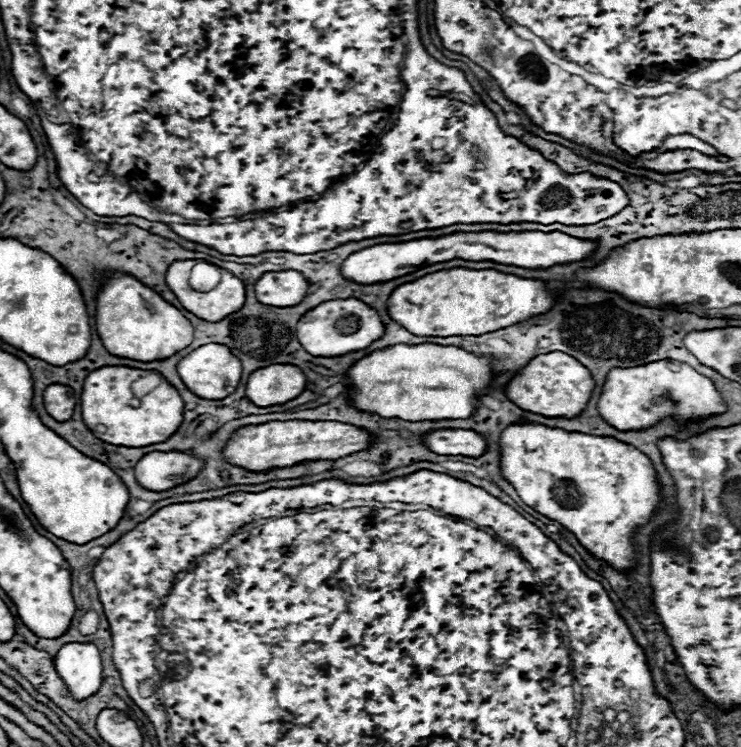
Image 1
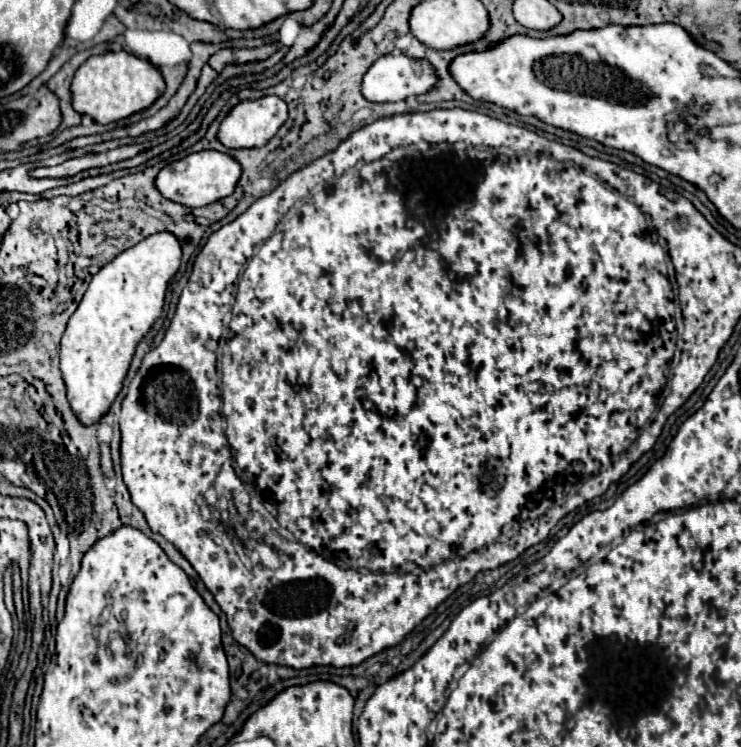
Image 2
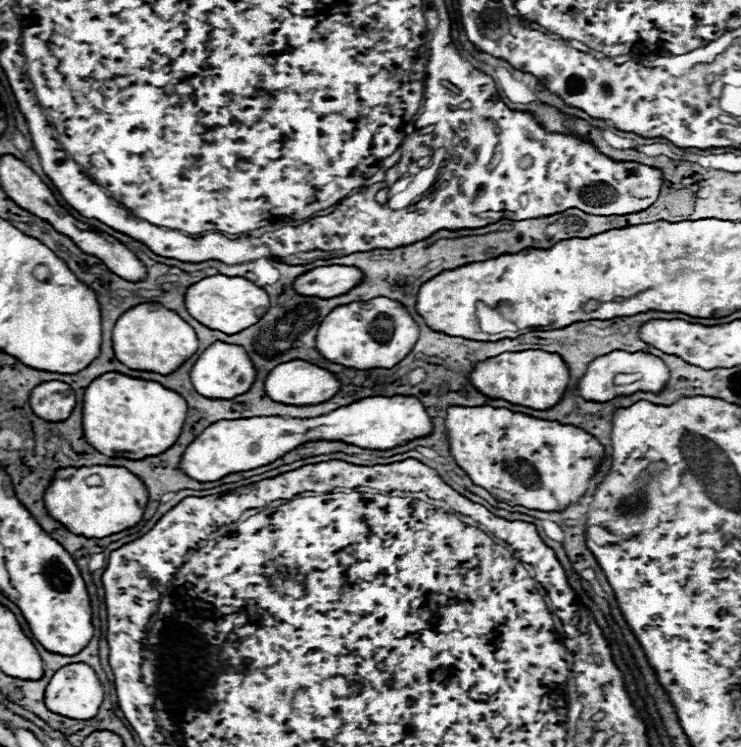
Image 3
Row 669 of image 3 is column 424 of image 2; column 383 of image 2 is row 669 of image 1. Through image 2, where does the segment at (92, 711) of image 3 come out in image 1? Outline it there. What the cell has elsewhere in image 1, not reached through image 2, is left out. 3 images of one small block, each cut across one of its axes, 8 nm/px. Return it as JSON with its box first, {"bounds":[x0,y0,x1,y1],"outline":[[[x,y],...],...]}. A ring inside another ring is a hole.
{"bounds":[56,642,102,698],"outline":[[[68,642],[56,654],[56,672],[74,698],[92,696],[102,684],[100,650],[92,642]]]}

